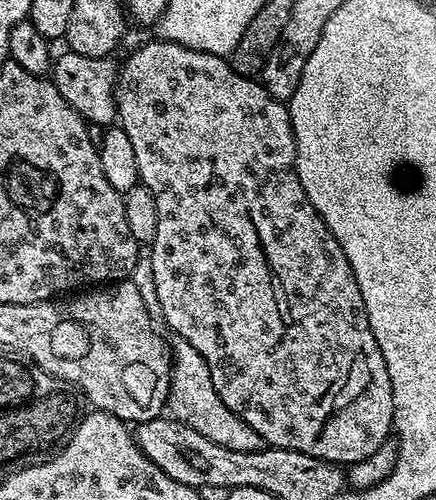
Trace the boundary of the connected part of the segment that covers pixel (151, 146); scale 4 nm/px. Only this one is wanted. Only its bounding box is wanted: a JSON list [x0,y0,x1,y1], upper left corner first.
[115,41,396,464]

